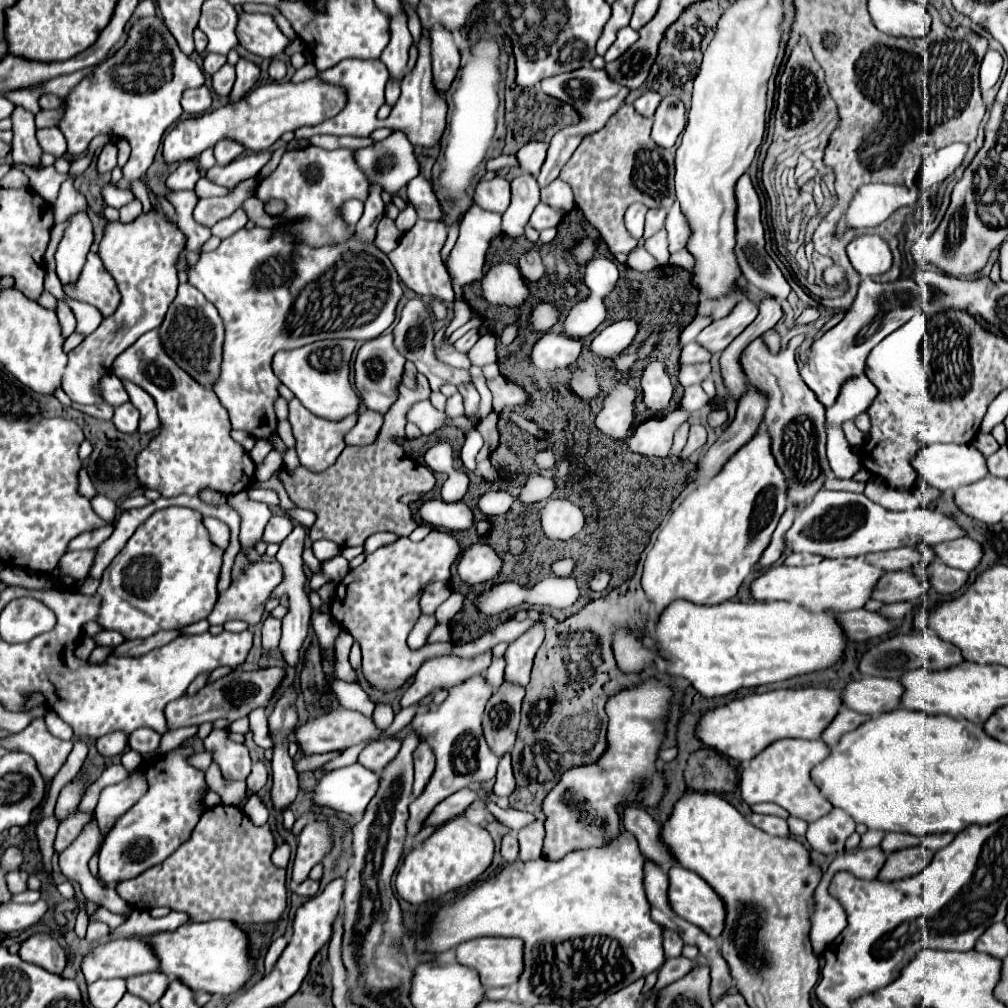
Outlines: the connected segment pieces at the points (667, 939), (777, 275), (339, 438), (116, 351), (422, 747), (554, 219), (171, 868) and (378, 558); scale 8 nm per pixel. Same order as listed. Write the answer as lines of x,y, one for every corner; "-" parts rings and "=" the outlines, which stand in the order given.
664,928
662,936
664,936
664,952
666,952
666,958
680,956
682,946
684,946
682,938
678,934
672,934
672,930
668,930
668,928
=
744,174
738,184
736,184
736,198
738,198
738,214
736,214
736,228
738,228
738,242
736,242
736,256
738,256
738,264
742,270
742,276
746,278
746,282
754,288
758,288
760,292
774,296
778,302
786,300
788,294
792,292
790,284
786,282
784,274
780,272
780,268
776,266
776,262
770,258
770,254
766,252
766,240
764,240
764,226
760,220
760,200
758,194
750,182
750,176
=
292,398
288,402
288,420
292,424
292,432
296,438
296,454
300,464
312,472
324,472
328,466
332,466
340,456
340,452
346,448
344,434
356,424
356,418
358,418
356,414
350,414
348,418
342,418
342,420
326,420
326,418
314,416
296,398
=
150,210
142,214
130,224
122,222
108,222
104,238
100,242
98,256
114,278
120,290
120,306
116,312
102,320
102,324
84,338
84,342
74,348
68,356
68,370
64,374
62,390
78,404
100,404
102,394
98,390
100,380
110,374
112,362
120,356
128,346
132,346
142,334
154,330
162,324
168,306
176,298
178,276
176,276
176,258
184,248
186,238
180,234
176,224
166,222
160,212
=
420,740
412,758
414,758
414,796
418,796
420,788
424,788
428,784
428,780
434,772
436,758
434,758
432,746
426,740
=
538,204
532,212
532,218
530,218
530,226
538,232
546,230
546,228
558,228
558,224
562,222
562,214
546,204
=
220,804
202,812
190,838
180,844
180,850
140,876
120,882
116,890
132,908
150,910
168,906
190,914
192,922
208,922
216,918
230,922
272,922
278,920
286,908
286,870
272,864
270,856
274,848
274,836
268,826
252,826
250,818
240,808
=
434,528
420,542
412,542
408,538
398,538
398,542
394,542
392,546
378,548
376,552
368,554
366,560
358,568
350,570
346,574
346,578
338,584
338,588
336,588
338,606
330,606
330,612
360,642
362,666
382,666
382,676
366,676
366,680
374,688
394,690
394,688
402,686
410,676
414,676
426,660
430,660
434,656
444,656
444,654
450,652
450,644
430,644
430,646
422,646
420,650
410,650
408,644
406,644
406,638
408,638
410,630
414,628
414,624
420,616
418,600
420,600
422,588
426,584
430,584
430,580
434,576
436,576
436,580
448,580
450,578
450,566
456,562
458,554
460,554
460,546
452,538
452,534
448,534
446,530

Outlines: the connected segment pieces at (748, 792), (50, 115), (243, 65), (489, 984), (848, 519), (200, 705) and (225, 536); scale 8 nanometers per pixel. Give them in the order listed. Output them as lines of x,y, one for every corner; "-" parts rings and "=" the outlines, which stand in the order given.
778,740
772,742
768,748
764,748
760,754
756,754
748,766
740,772
740,792
742,800
746,804
758,804
758,802
774,802
790,812
790,816
802,818
808,824
822,818
832,810
832,804
816,786
812,786
812,780
808,778
808,772
816,762
822,762
822,758
828,756
828,746
820,740
=
64,108
58,110
41,110
35,115
35,125
37,129
56,126
62,117
=
240,58
236,64
236,84
230,94
232,102
240,100
240,96
244,96
256,84
258,78
260,78
260,68
254,62
250,62
248,58
=
474,938
458,946
456,960
474,968
484,988
502,988
518,982
522,950
520,938
=
820,490
796,514
794,524
784,534
784,540
786,548
790,548
792,552
820,554
824,558
848,558
902,546
916,546
920,542
936,544
960,536
966,536
966,532
958,526
958,522
934,510
916,508
906,512
890,512
880,504
868,500
864,494
=
268,668
260,672
240,672
234,670
226,674
224,678
218,678
212,684
206,684
202,690
198,690
196,696
184,696
166,706
166,720
168,720
168,730
180,728
180,726
200,726
204,722
214,722
218,718
226,718
228,722
234,722
238,718
248,716
256,708
268,708
270,700
280,686
282,678
286,676
286,670
282,668
=
210,518
210,522
206,522
206,528
208,528
208,532
210,532
212,542
214,542
216,546
220,546
220,548
226,550
228,544
230,544
230,528
228,528
224,522
220,522
220,520
212,522
212,518

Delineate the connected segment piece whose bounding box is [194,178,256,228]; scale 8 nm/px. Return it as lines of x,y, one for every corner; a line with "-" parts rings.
256,178
244,180
240,182
234,190
230,190
230,194
226,196
216,196
216,198
206,198
206,200
198,200
196,208
194,208
194,218
202,224
212,228
216,222
224,220
226,216
232,216
246,198
250,198
254,194
256,188

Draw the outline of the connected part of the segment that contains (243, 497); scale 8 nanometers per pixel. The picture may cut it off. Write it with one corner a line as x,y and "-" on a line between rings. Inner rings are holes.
246,490
228,496
228,502
240,514
240,544
252,548
262,538
264,526
272,516
268,506
262,502
248,500

